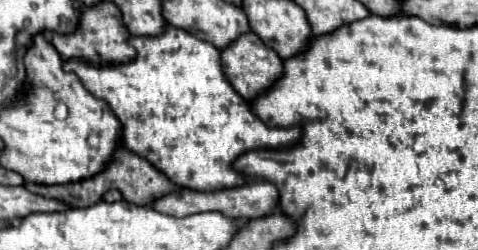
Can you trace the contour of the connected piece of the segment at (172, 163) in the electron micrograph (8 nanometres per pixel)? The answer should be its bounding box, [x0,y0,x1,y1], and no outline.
[63,25,301,191]

